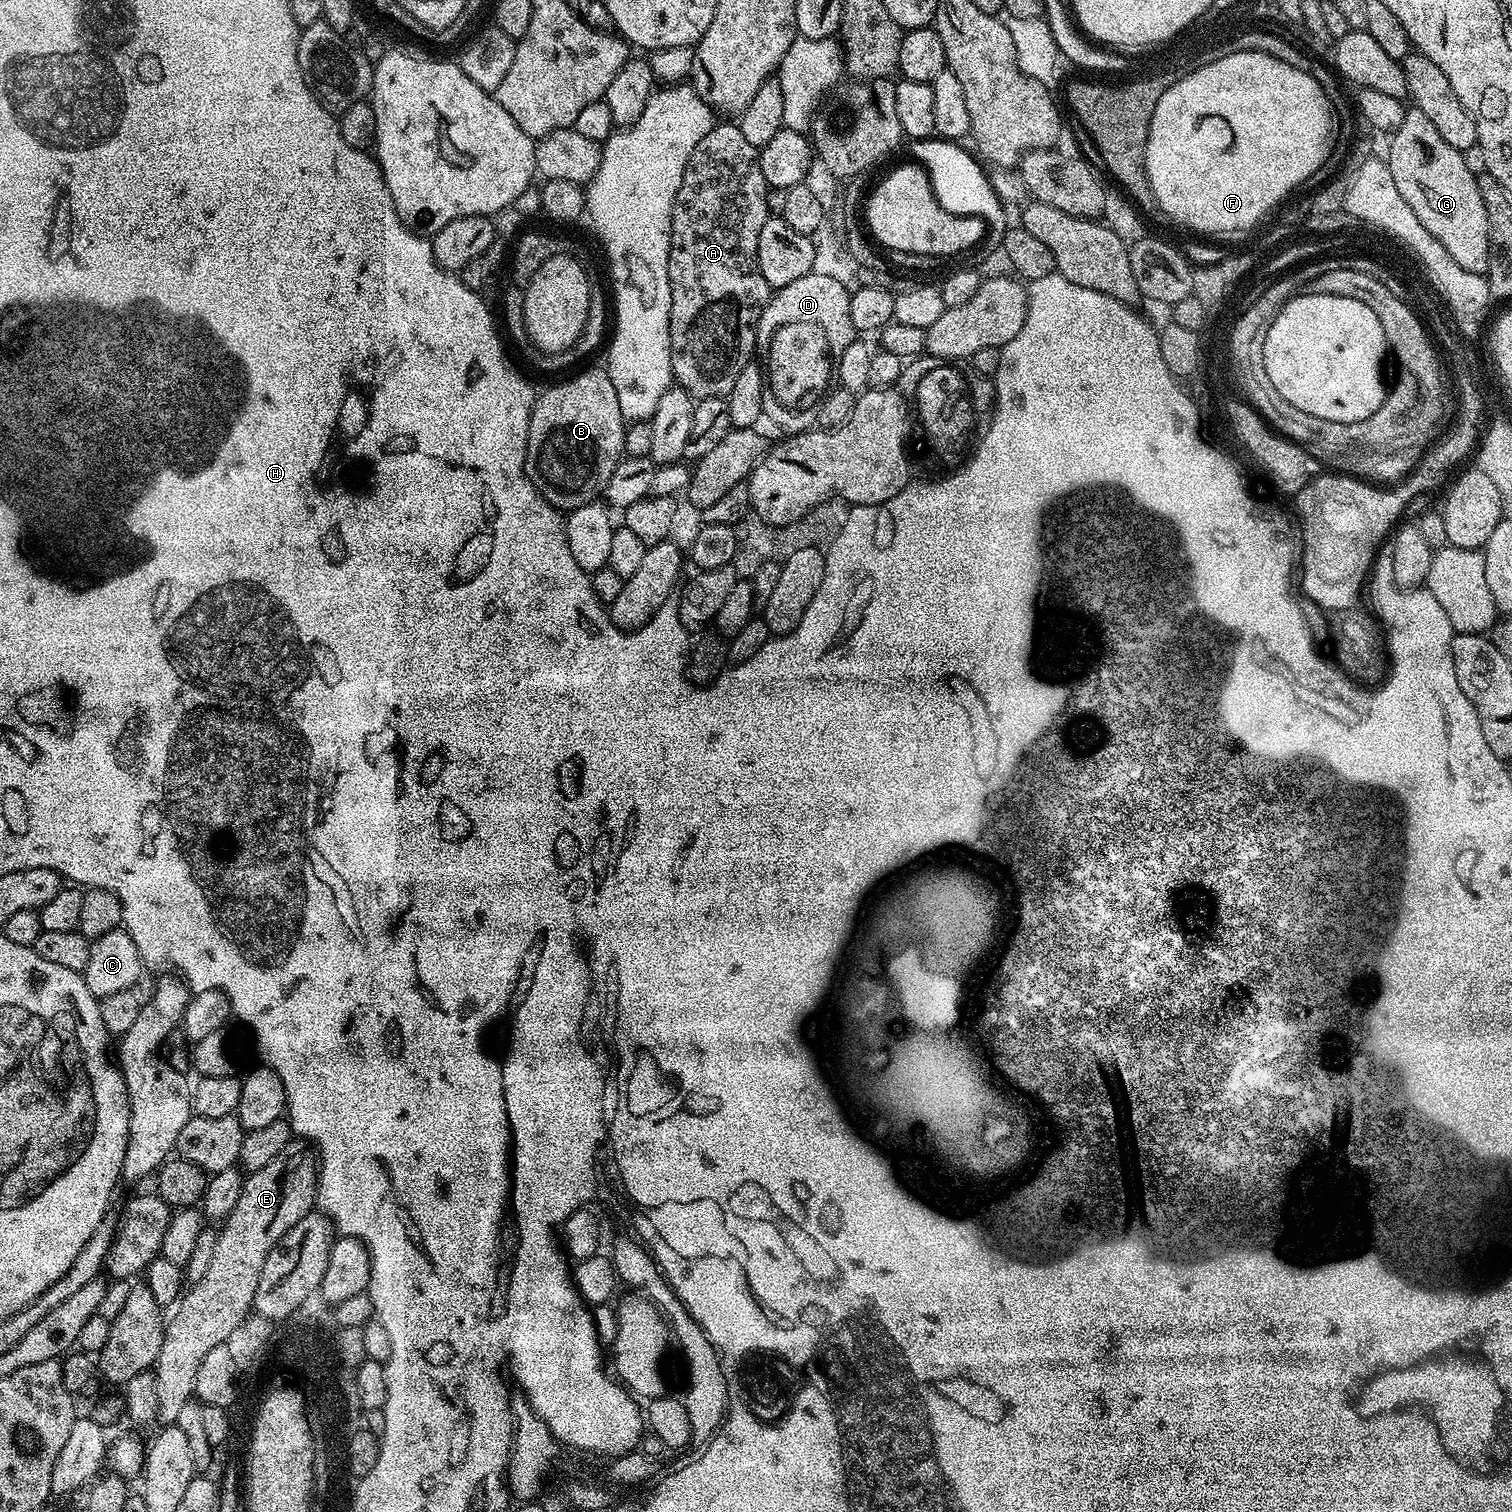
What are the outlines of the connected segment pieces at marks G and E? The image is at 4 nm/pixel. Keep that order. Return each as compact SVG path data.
M1415 106L1409 107L1404 113L1402 126L1391 133L1388 146L1386 145L1386 161L1390 175L1399 194L1405 199L1406 205L1418 216L1422 224L1442 246L1452 255L1452 258L1462 266L1463 270L1471 273L1487 273L1488 270L1488 219L1486 218L1486 202L1482 202L1482 190L1478 190L1477 173L1467 164L1465 153L1459 152L1438 130L1434 122L1422 114Z
M285 1150L281 1156L274 1158L274 1162L270 1162L270 1166L247 1173L234 1210L230 1210L228 1217L219 1225L206 1275L202 1277L202 1282L191 1285L181 1295L171 1313L173 1316L167 1317L161 1352L154 1365L161 1421L175 1422L182 1406L193 1399L198 1366L202 1366L206 1354L210 1354L214 1346L226 1344L234 1328L249 1315L266 1254L270 1254L272 1247L303 1216L313 1211L317 1161L311 1151L292 1151Z

